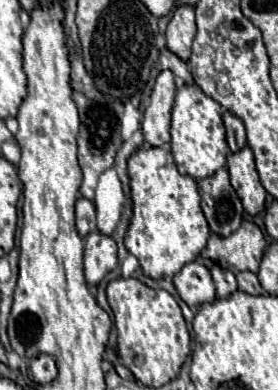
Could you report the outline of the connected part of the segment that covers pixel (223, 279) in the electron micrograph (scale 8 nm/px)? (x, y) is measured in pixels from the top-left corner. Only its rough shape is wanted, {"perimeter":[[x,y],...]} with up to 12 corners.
{"perimeter":[[219,265],[211,267],[217,297],[237,289],[235,275]]}

